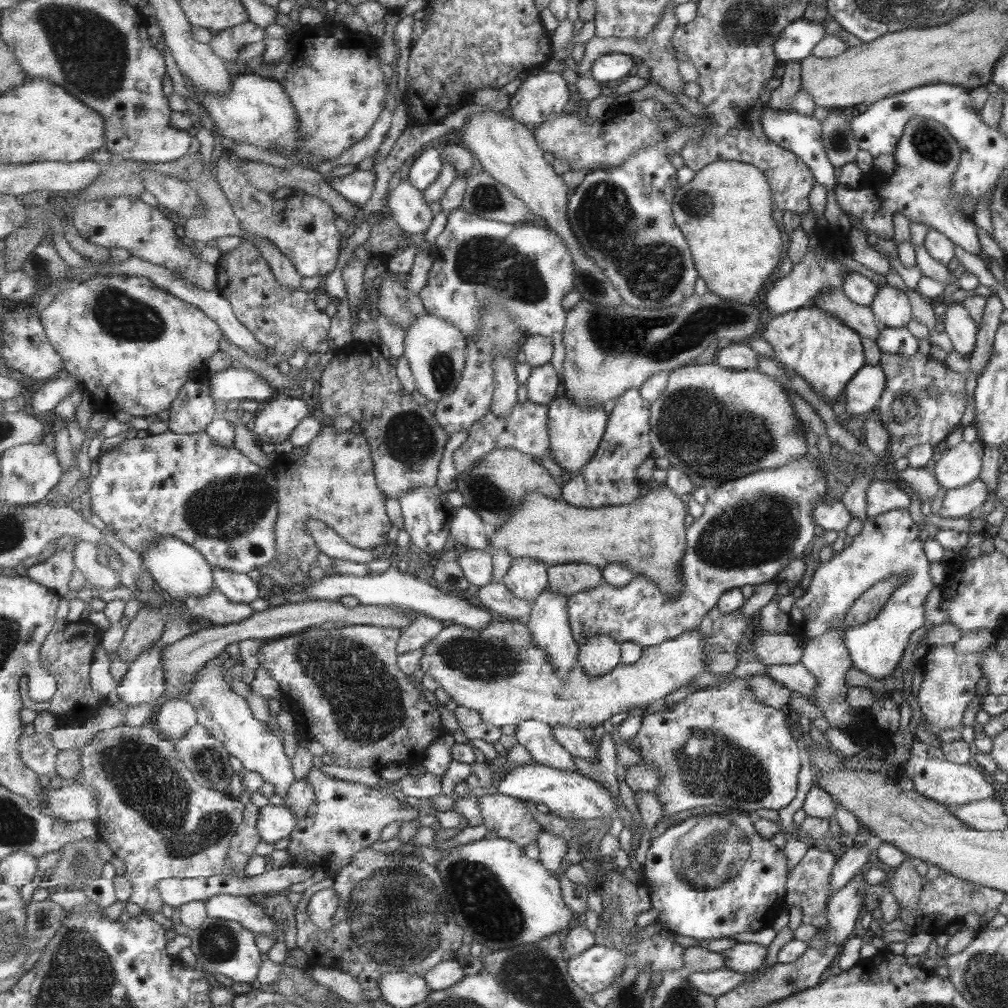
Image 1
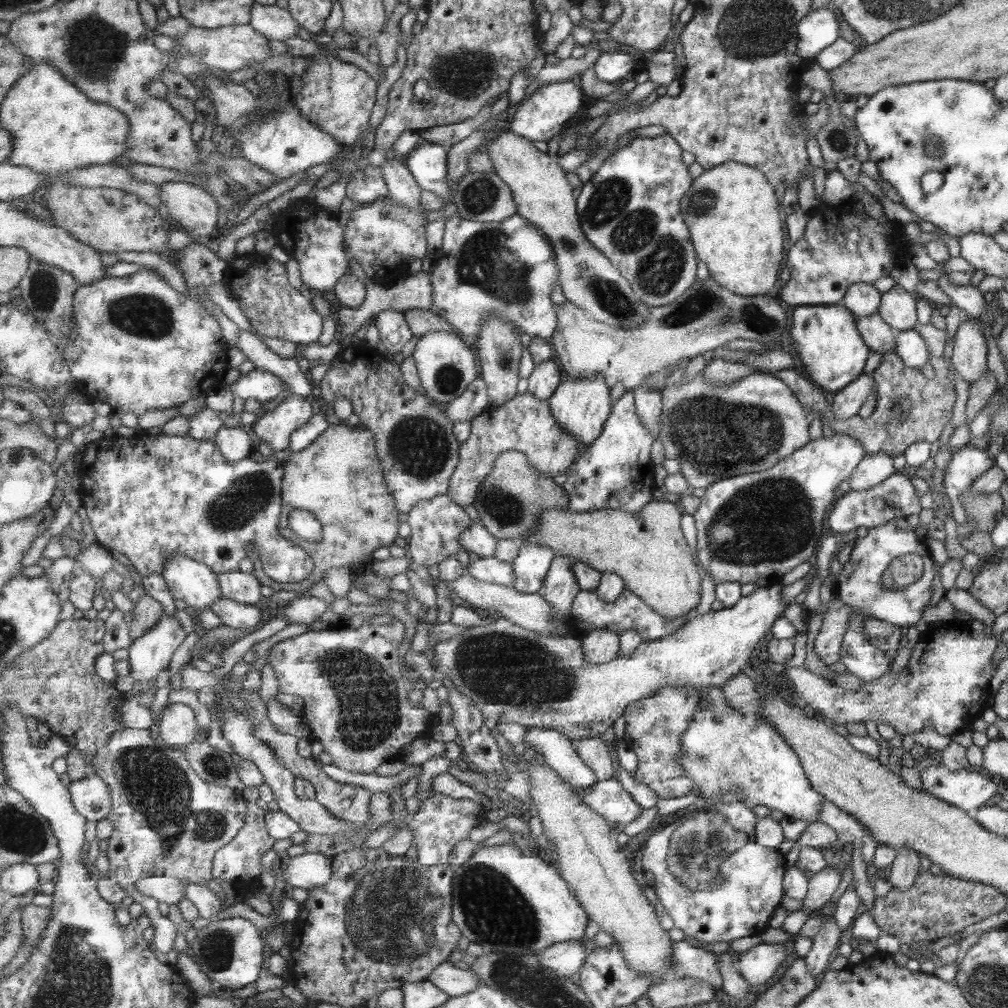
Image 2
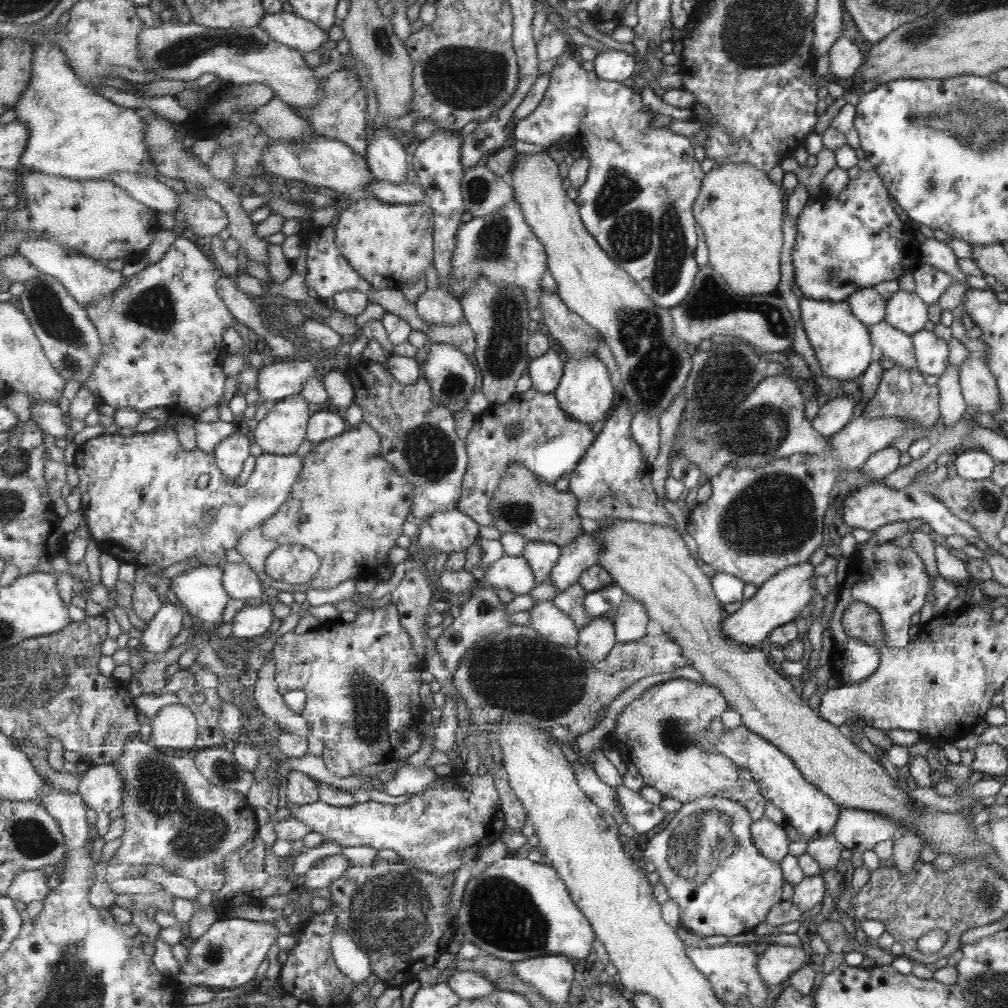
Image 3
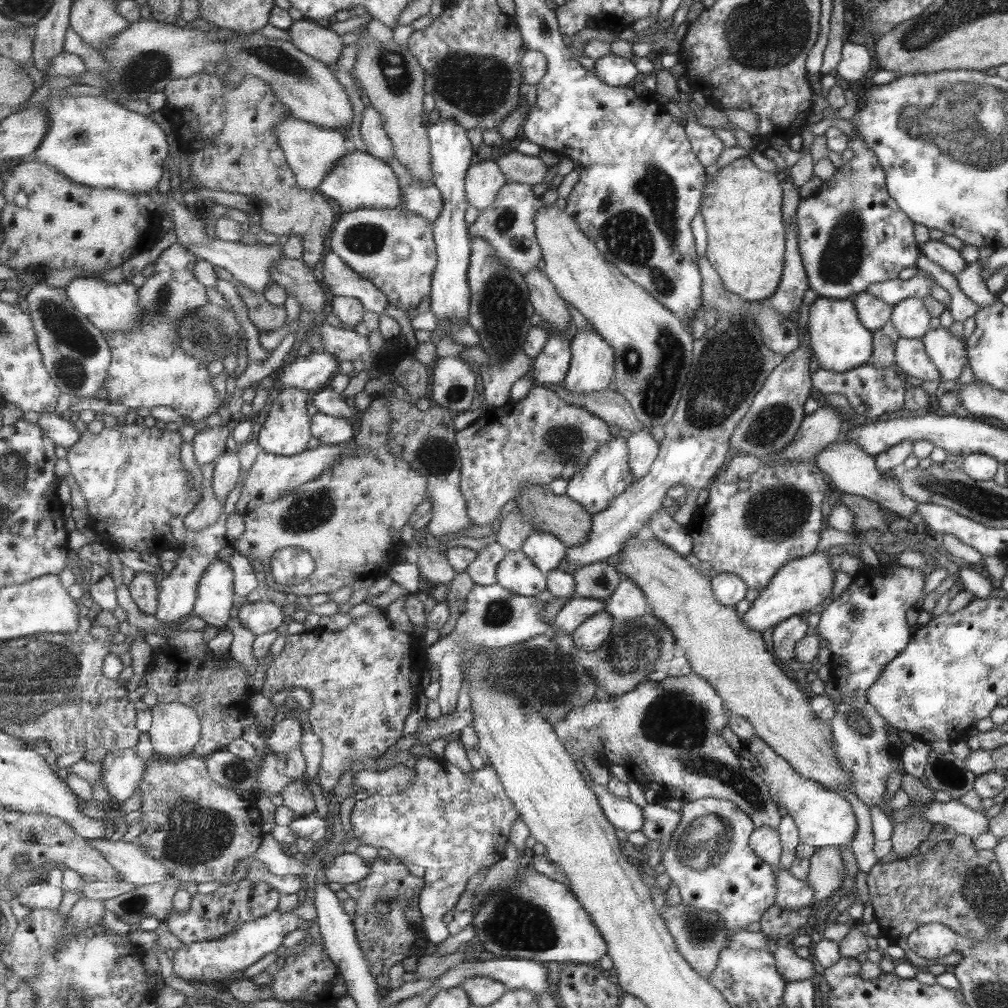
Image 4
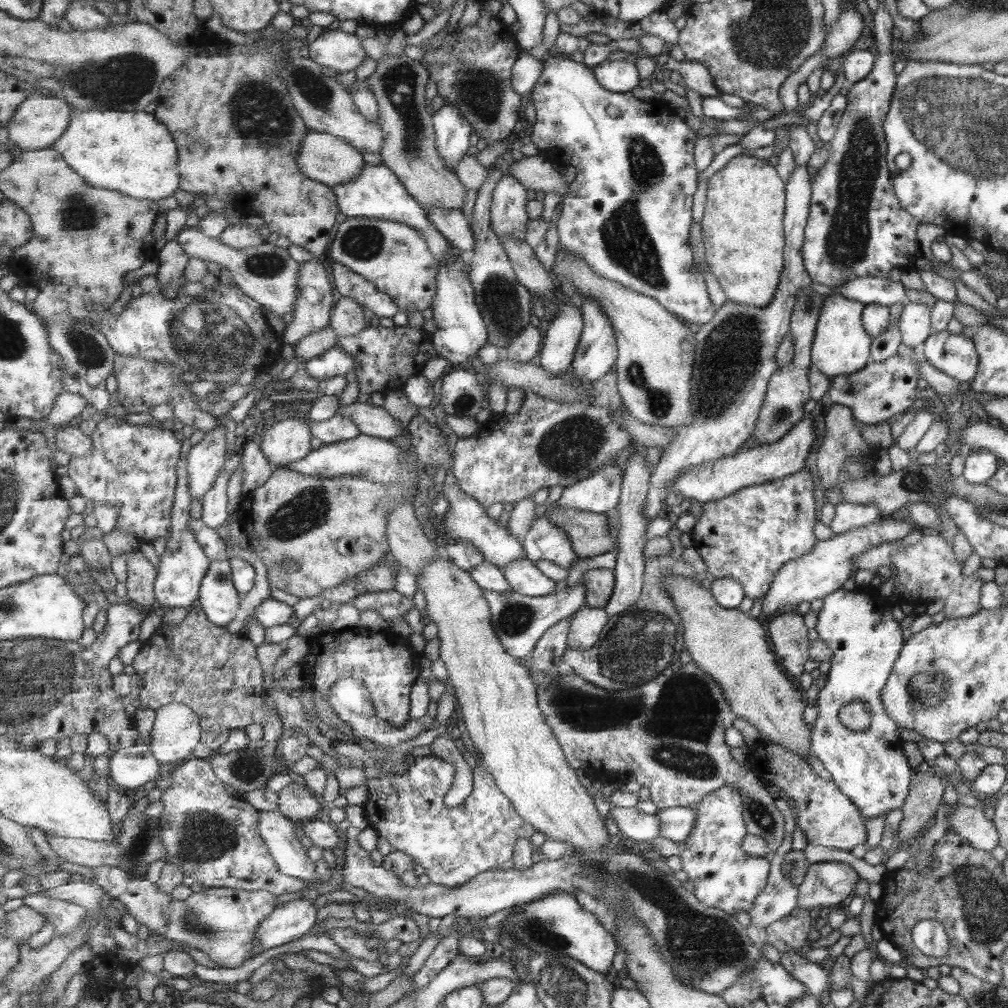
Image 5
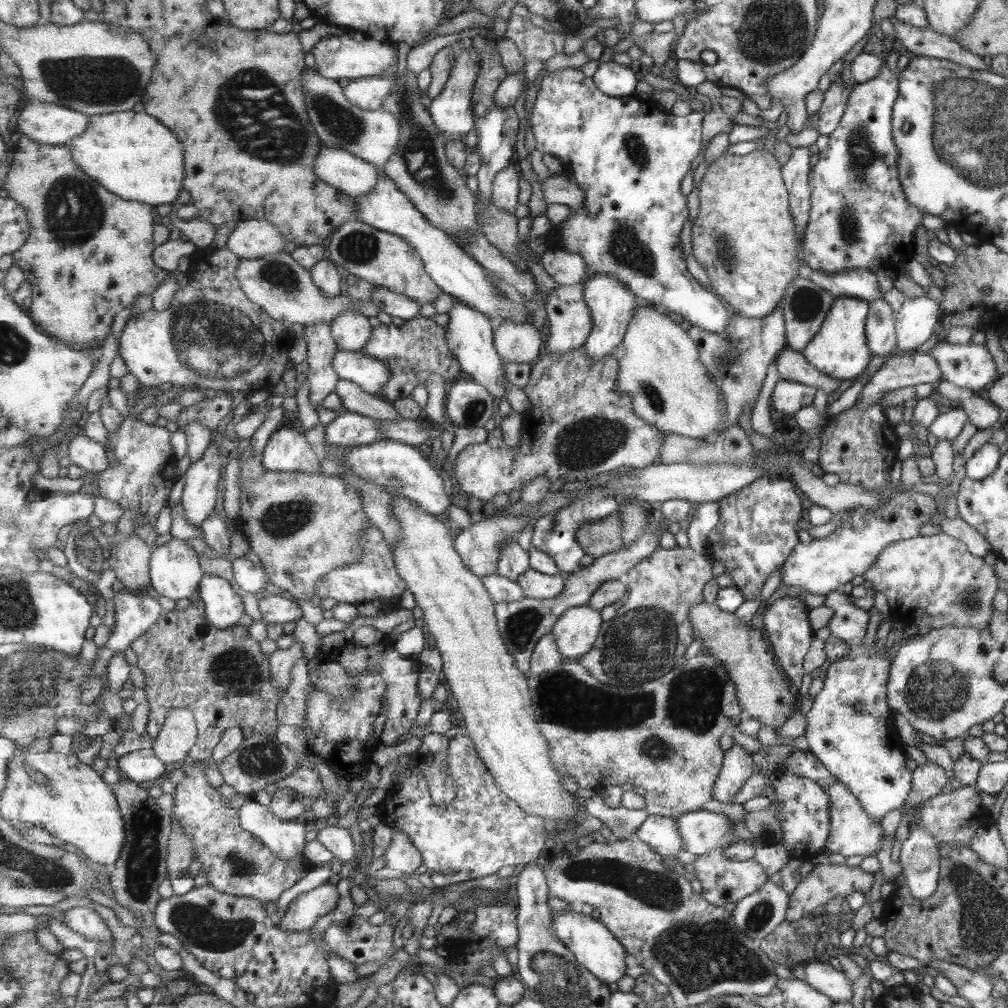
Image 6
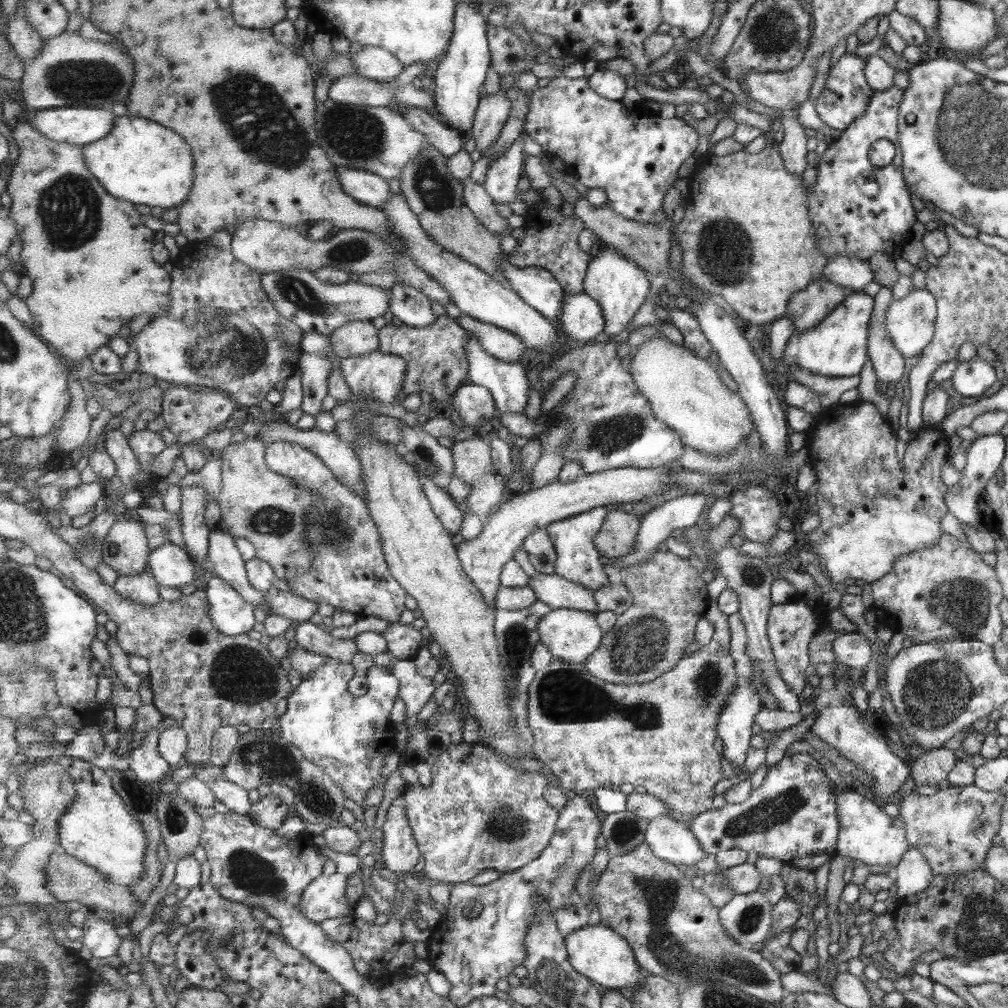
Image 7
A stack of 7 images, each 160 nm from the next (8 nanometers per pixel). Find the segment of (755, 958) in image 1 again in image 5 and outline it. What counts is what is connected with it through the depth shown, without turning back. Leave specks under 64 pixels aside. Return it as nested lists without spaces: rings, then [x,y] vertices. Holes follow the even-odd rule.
[[[781,953],[778,963],[815,998],[818,999],[824,990],[832,990],[831,977],[827,980],[827,972],[819,968],[817,963],[801,958],[801,954]]]

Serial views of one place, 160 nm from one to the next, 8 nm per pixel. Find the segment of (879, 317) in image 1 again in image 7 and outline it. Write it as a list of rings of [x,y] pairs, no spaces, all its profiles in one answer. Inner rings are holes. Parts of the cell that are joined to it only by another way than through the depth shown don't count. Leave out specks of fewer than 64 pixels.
[[[912,288],[901,300],[892,300],[885,313],[885,328],[890,341],[905,358],[918,356],[928,346],[934,335],[935,323],[936,299],[927,288]]]

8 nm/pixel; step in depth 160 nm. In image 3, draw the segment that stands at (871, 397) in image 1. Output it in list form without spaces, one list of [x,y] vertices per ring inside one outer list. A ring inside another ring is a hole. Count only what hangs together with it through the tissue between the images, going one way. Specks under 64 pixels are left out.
[[[843,395],[828,400],[819,410],[812,420],[812,427],[820,432],[821,436],[828,438],[835,434],[840,428],[843,428],[852,417],[856,397]]]

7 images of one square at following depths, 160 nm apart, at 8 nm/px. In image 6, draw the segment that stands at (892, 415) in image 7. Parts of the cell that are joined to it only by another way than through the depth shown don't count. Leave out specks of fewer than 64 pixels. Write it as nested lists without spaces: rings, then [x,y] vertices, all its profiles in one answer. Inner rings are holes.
[[[882,297],[868,303],[868,317],[864,323],[864,335],[869,352],[886,356],[896,344],[895,316],[891,305]]]

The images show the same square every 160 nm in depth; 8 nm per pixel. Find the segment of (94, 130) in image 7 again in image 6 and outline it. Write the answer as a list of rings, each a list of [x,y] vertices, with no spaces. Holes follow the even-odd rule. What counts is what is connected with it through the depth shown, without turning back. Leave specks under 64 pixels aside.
[[[26,102],[15,116],[13,129],[39,144],[68,145],[88,130],[91,117],[59,104]]]

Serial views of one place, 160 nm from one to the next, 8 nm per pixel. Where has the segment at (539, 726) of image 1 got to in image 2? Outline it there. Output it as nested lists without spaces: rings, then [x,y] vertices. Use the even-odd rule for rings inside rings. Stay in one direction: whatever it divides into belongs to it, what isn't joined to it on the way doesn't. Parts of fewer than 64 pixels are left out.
[[[532,726],[523,736],[535,752],[573,788],[587,790],[599,782],[597,775],[580,757],[576,744],[557,729]]]

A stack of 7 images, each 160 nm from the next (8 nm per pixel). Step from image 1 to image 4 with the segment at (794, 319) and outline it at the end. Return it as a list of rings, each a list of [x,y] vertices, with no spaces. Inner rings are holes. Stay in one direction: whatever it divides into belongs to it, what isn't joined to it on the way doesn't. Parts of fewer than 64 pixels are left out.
[[[817,296],[807,308],[806,334],[810,348],[821,369],[833,372],[851,371],[871,356],[871,331],[860,323],[856,307],[850,299],[831,299]]]

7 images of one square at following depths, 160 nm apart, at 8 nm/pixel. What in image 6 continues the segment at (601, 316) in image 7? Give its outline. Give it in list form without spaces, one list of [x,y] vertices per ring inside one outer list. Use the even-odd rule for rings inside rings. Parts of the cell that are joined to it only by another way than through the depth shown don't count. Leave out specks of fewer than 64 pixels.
[[[585,283],[565,284],[553,289],[546,302],[550,335],[546,340],[549,355],[563,356],[584,346],[594,327],[593,312],[584,295]]]

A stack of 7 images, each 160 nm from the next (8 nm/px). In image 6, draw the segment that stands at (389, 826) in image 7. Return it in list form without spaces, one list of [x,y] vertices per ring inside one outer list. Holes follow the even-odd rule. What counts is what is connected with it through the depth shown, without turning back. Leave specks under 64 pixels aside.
[[[393,831],[391,845],[384,857],[390,868],[401,871],[407,877],[415,874],[415,870],[423,864],[421,851],[402,832]]]

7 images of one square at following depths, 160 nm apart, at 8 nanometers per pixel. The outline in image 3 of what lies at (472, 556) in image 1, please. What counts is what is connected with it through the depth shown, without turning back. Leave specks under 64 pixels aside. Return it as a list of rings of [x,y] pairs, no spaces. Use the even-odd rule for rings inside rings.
[[[506,555],[488,567],[485,584],[510,591],[515,596],[528,594],[537,586],[531,565],[524,556],[513,557]]]

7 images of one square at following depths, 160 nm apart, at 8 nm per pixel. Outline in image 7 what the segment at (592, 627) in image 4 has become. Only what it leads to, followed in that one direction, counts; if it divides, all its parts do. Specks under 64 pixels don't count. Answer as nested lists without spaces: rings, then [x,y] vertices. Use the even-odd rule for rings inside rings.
[[[570,608],[550,610],[540,622],[539,632],[541,643],[549,648],[555,659],[571,664],[586,664],[587,660],[599,650],[605,633],[599,624],[597,614]]]

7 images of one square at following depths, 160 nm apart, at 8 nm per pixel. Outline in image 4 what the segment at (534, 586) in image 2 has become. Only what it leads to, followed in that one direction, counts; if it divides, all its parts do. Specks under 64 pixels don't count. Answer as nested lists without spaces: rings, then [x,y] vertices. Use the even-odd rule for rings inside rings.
[[[533,532],[522,551],[545,576],[559,568],[568,556],[568,547],[551,532]]]

